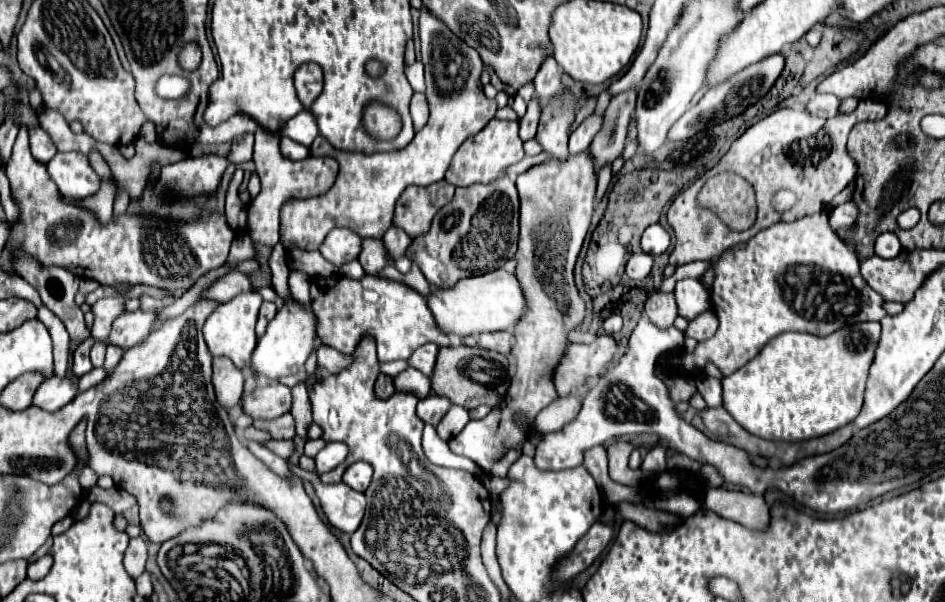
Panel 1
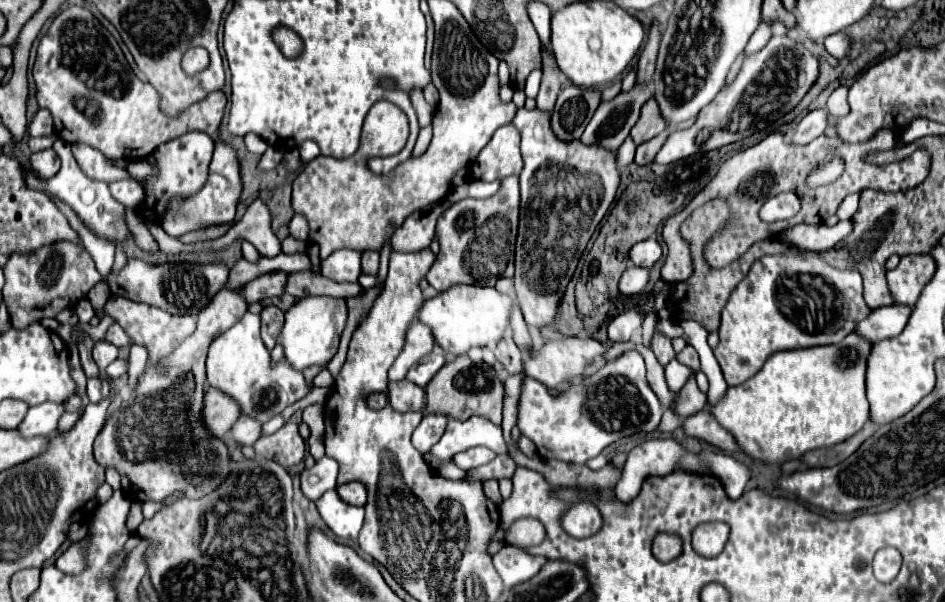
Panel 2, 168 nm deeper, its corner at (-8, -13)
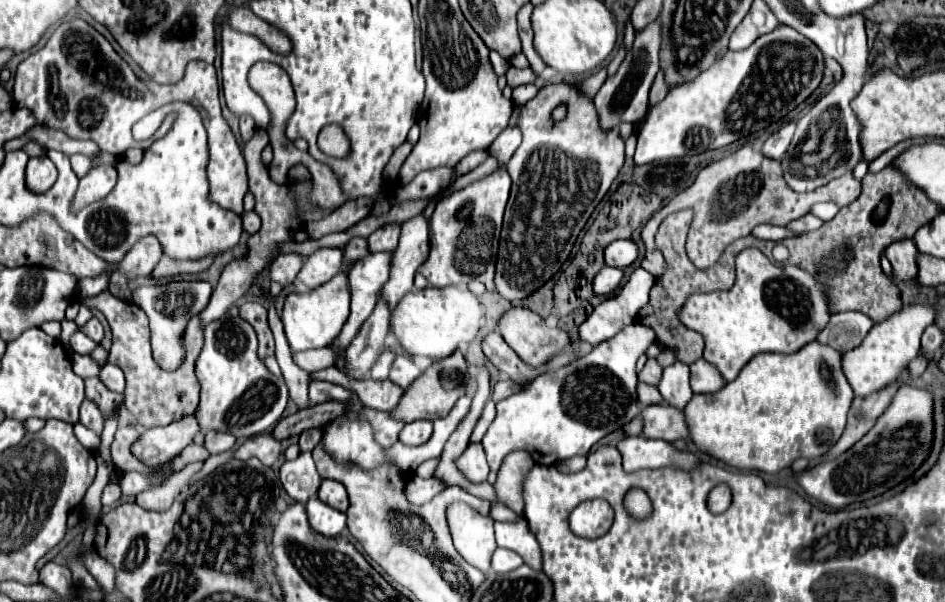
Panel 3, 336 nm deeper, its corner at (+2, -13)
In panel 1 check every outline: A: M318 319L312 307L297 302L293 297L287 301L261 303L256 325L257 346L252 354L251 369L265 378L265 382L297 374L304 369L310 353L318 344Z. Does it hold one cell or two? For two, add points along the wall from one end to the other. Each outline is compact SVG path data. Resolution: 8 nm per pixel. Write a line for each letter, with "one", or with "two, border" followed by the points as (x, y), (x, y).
A: two, border (279, 304), (276, 312), (268, 322), (264, 334), (259, 338)

